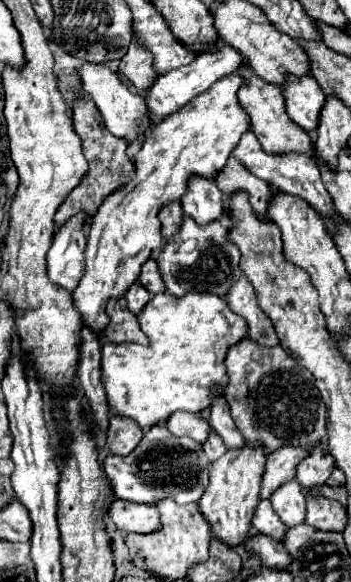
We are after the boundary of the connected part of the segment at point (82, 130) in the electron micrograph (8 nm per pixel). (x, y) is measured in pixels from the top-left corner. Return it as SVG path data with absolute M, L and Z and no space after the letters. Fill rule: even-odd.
M79 99L73 105L73 127L75 133L81 137L81 145L83 145L83 155L89 161L89 175L81 181L81 185L77 189L71 191L71 195L63 201L63 205L57 209L55 213L55 225L61 227L63 223L67 223L71 217L75 217L77 213L83 213L85 219L89 221L99 205L119 187L123 187L129 181L129 175L133 173L133 163L129 161L125 149L127 143L123 139L117 139L115 135L109 133L109 129L105 127L105 123L101 123L101 113L97 111L95 103L91 103L91 99Z

